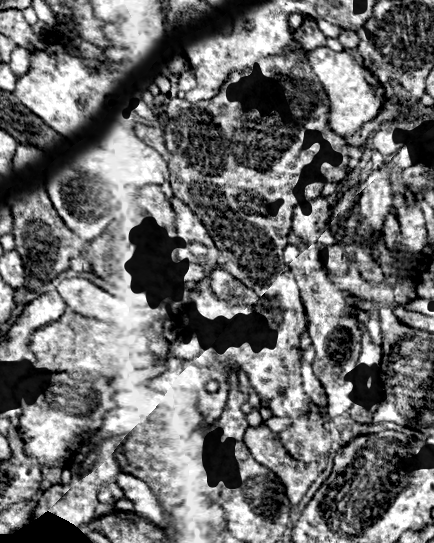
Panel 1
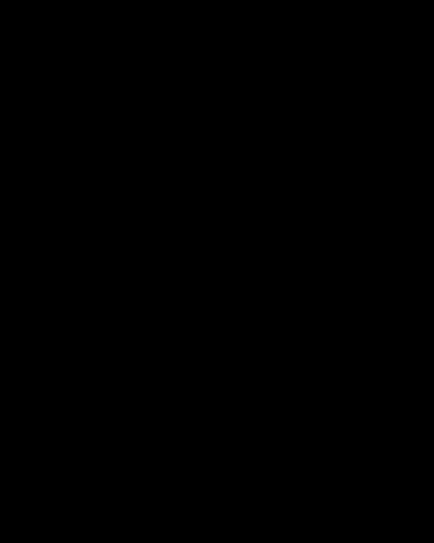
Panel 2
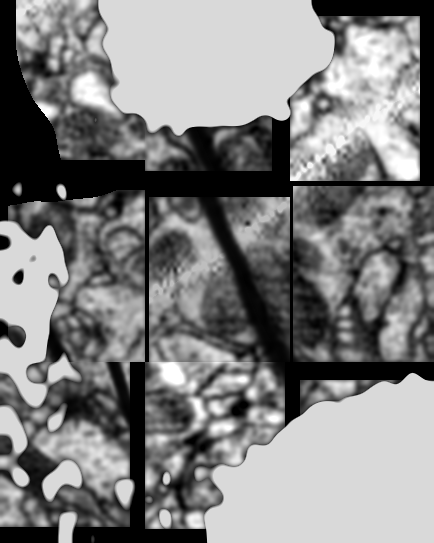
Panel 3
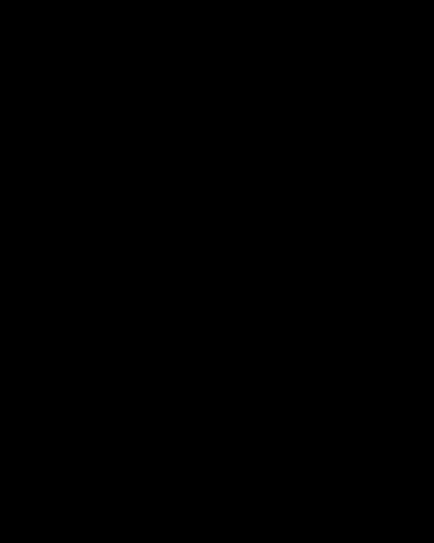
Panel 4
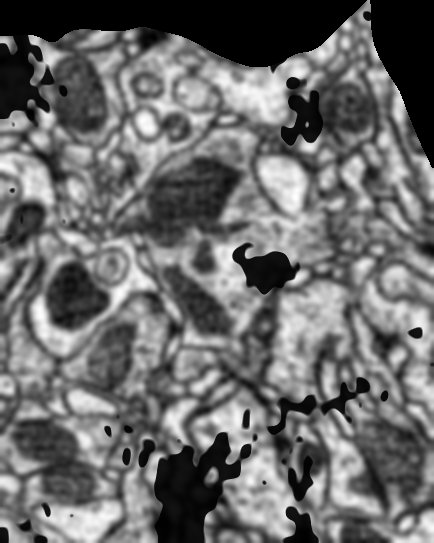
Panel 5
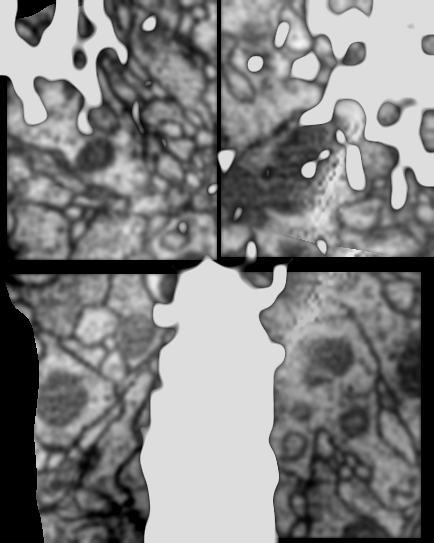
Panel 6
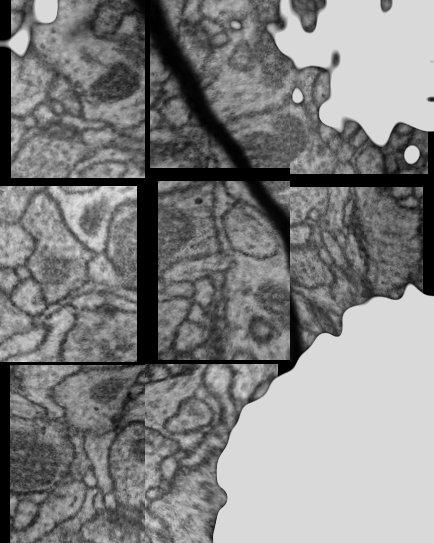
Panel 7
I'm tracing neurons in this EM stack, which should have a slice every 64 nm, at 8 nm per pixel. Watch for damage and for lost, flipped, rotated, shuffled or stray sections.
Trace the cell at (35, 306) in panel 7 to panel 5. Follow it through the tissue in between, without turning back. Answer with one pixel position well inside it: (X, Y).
(6, 385)

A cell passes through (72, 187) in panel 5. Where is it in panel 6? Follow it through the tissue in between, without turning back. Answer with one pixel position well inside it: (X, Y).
(170, 167)

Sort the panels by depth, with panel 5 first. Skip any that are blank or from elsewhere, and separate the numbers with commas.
5, 3, 1, 6, 7

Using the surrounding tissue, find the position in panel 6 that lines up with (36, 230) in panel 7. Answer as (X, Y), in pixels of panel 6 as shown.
(124, 304)

